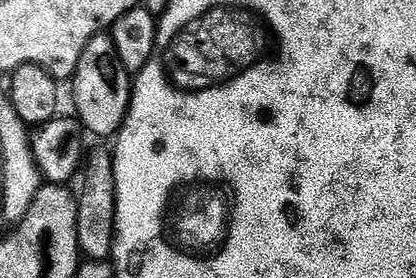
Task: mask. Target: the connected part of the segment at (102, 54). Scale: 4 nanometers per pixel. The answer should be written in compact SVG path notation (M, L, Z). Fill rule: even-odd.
M101 34L86 42L86 50L82 50L82 58L78 58L76 73L72 75L72 100L76 103L75 115L81 125L89 133L96 136L115 137L128 113L132 101L133 77L122 66L122 58L118 58L118 50L114 46L111 35Z

